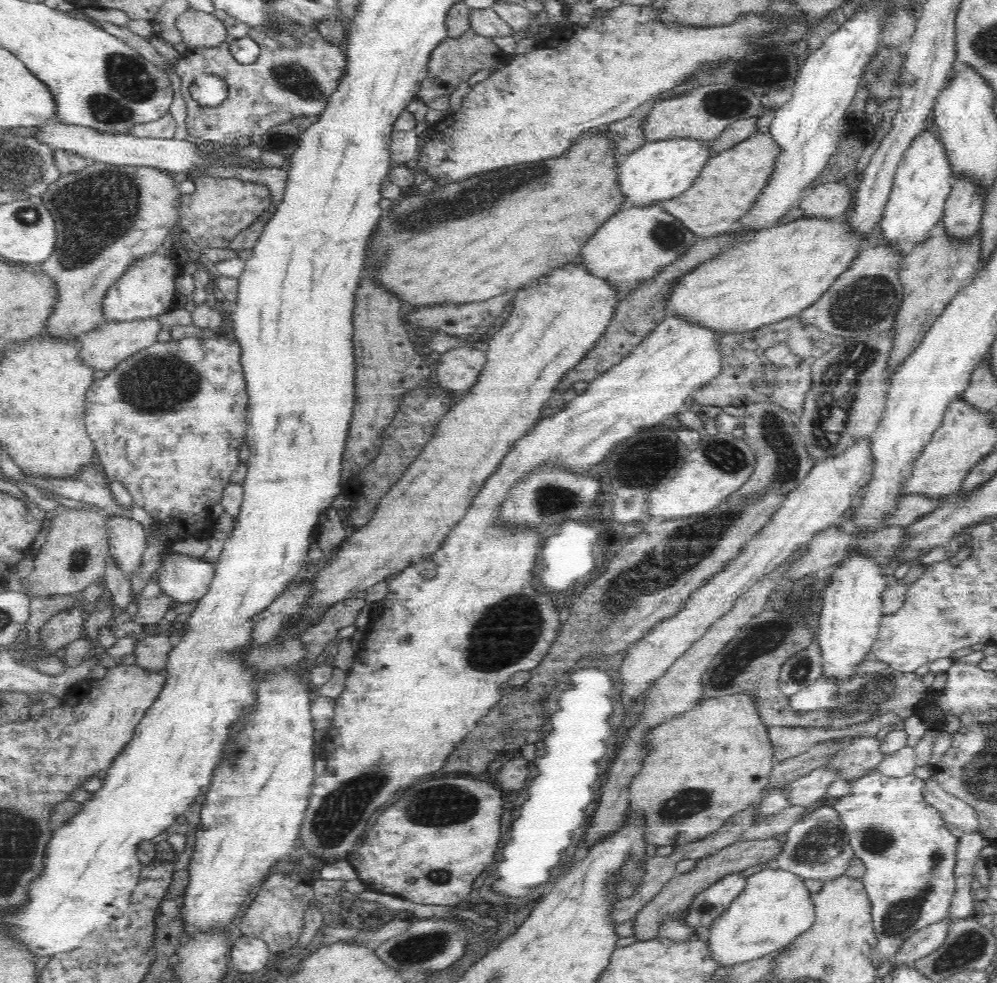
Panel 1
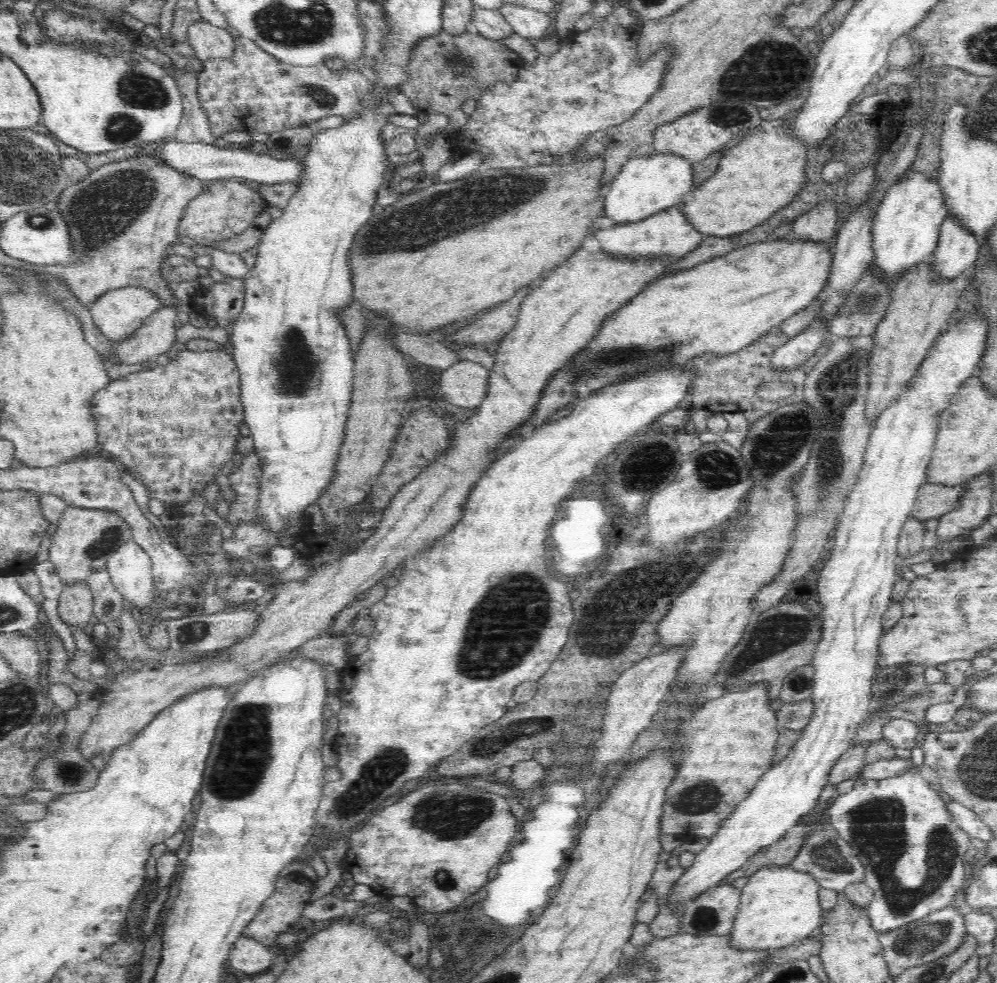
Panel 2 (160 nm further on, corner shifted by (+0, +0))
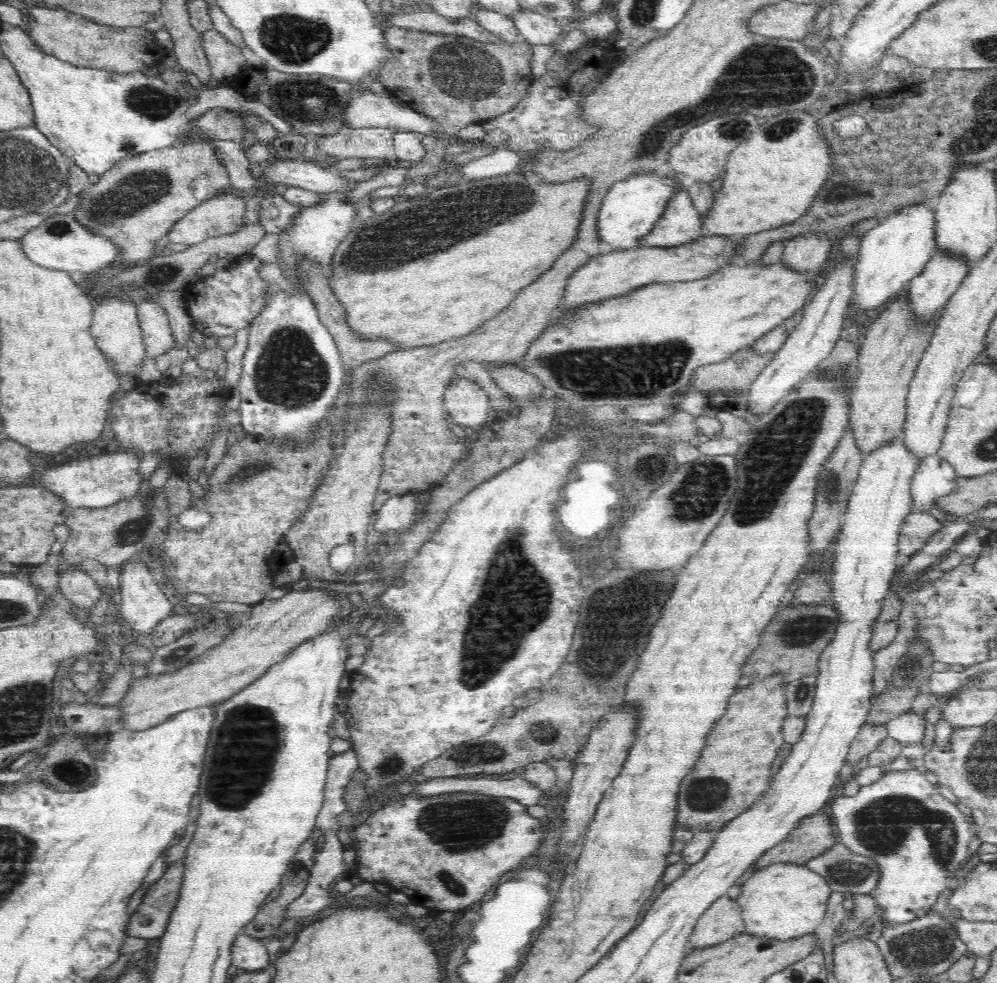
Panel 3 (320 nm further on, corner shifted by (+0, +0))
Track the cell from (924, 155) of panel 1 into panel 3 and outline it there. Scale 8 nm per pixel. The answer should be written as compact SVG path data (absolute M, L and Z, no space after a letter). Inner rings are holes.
M918 202L918 204L910 204L894 213L890 213L884 220L880 221L880 224L870 229L862 238L861 246L859 247L859 254L857 255L857 261L855 262L855 270L853 274L853 293L851 299L849 300L850 306L850 316L865 317L867 315L875 312L878 306L886 306L889 301L898 294L906 282L910 282L915 276L918 276L923 270L929 260L932 258L933 254L936 253L936 243L933 239L935 237L935 214L930 211L924 202Z

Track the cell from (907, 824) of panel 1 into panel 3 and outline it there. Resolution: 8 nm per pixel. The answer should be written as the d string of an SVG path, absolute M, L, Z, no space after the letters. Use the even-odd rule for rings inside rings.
M919 769L886 772L880 780L860 787L855 796L834 798L829 810L832 822L839 830L841 842L859 856L876 861L880 867L882 876L871 894L879 906L877 911L882 923L894 926L922 918L930 911L940 892L957 886L953 874L971 854L968 843L973 837L970 828L972 821L942 796L938 787L930 783Z

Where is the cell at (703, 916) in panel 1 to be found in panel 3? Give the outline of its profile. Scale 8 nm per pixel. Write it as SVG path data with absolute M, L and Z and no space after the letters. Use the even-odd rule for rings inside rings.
M727 894L720 896L700 918L689 939L691 949L717 946L745 933L741 906Z

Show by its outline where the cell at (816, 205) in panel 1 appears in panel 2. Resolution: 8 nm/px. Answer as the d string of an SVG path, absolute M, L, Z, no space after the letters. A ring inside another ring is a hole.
M824 200L816 204L810 212L799 216L792 224L795 240L811 240L826 244L836 234L838 215L835 202Z

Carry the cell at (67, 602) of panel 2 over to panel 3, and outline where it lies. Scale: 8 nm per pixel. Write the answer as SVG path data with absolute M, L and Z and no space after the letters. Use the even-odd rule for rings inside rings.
M78 567L63 568L59 574L58 585L61 594L82 609L91 610L104 595L93 577Z

